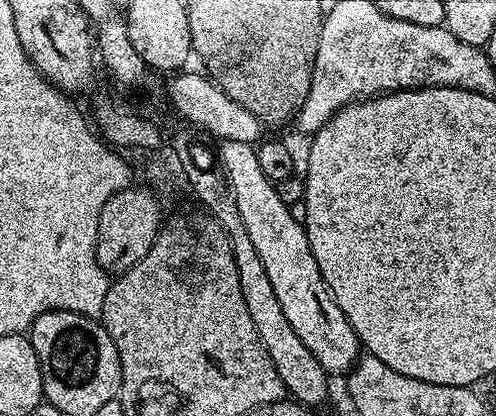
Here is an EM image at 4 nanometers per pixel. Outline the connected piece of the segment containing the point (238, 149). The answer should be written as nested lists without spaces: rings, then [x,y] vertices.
[[[240,140],[222,142],[216,155],[221,168],[226,169],[224,181],[228,193],[236,200],[236,208],[240,208],[240,220],[244,220],[244,228],[248,228],[256,256],[264,260],[268,280],[272,280],[276,300],[280,300],[288,324],[292,324],[308,352],[320,360],[327,375],[345,375],[354,369],[360,357],[360,343],[352,324],[348,324],[344,312],[340,312],[340,304],[336,304],[328,284],[324,284],[320,268],[316,268],[316,256],[312,256],[312,244],[308,244],[305,225],[295,218],[293,209],[280,200],[277,185],[264,176],[258,151],[251,143]]]

